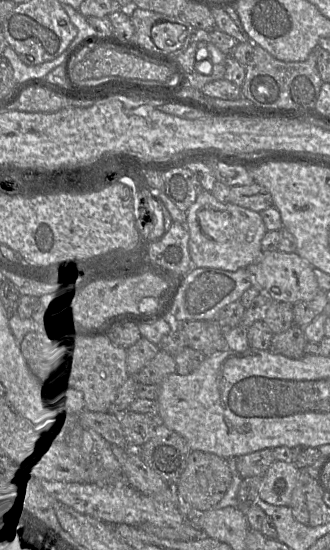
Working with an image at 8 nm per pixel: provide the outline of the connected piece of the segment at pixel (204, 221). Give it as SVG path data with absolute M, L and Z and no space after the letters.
M202 191L186 211L192 267L235 272L258 261L261 241L267 232L259 212L232 203L219 202L211 192Z

